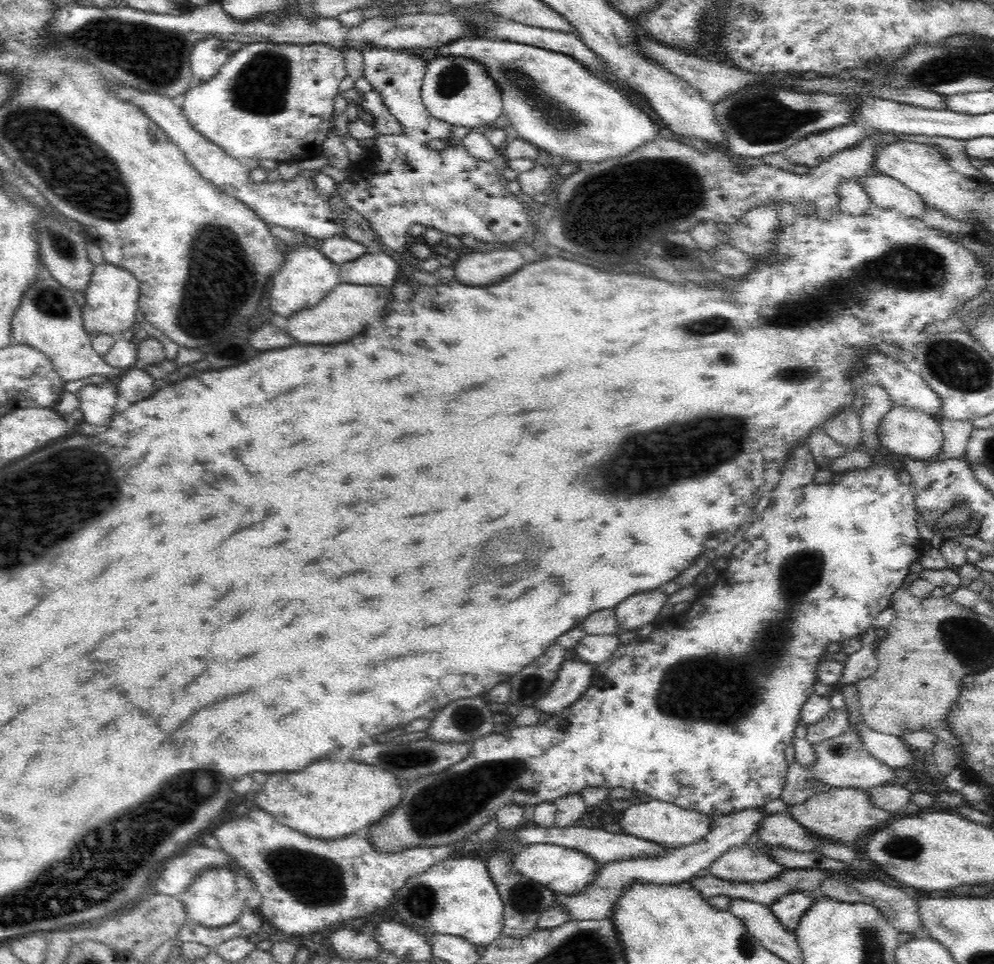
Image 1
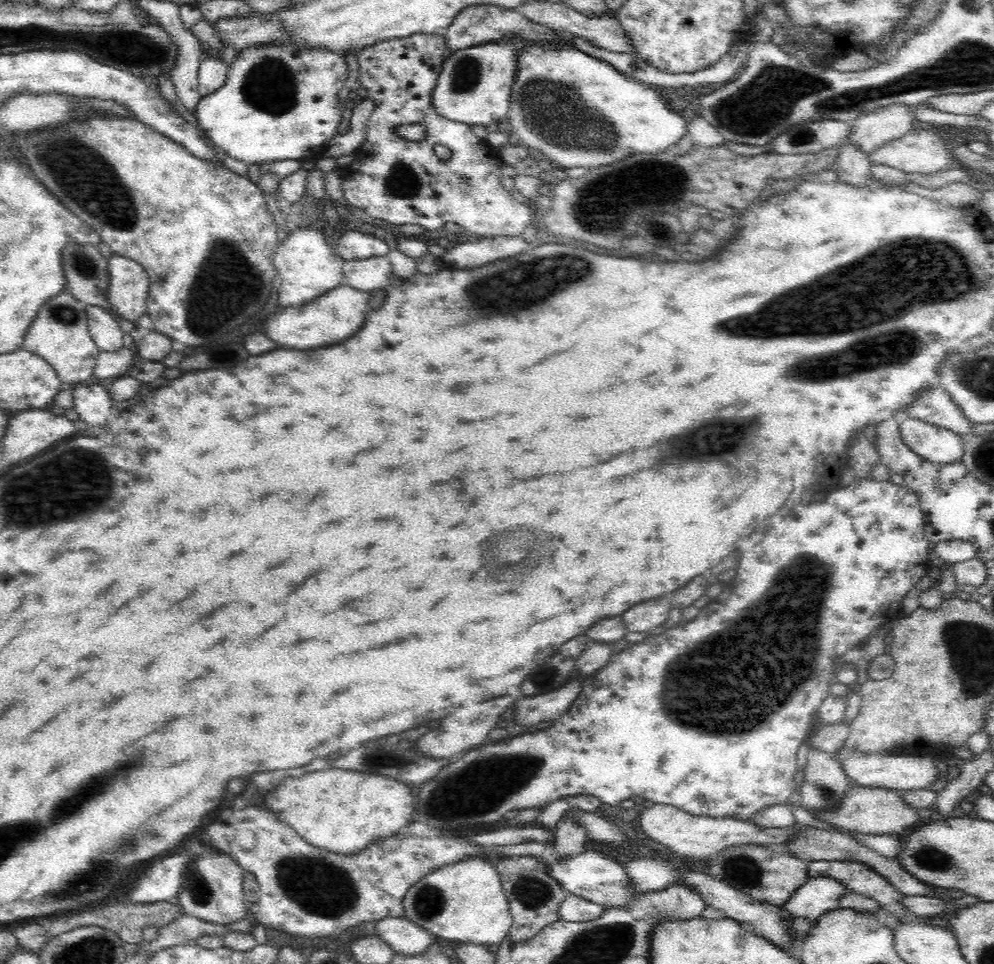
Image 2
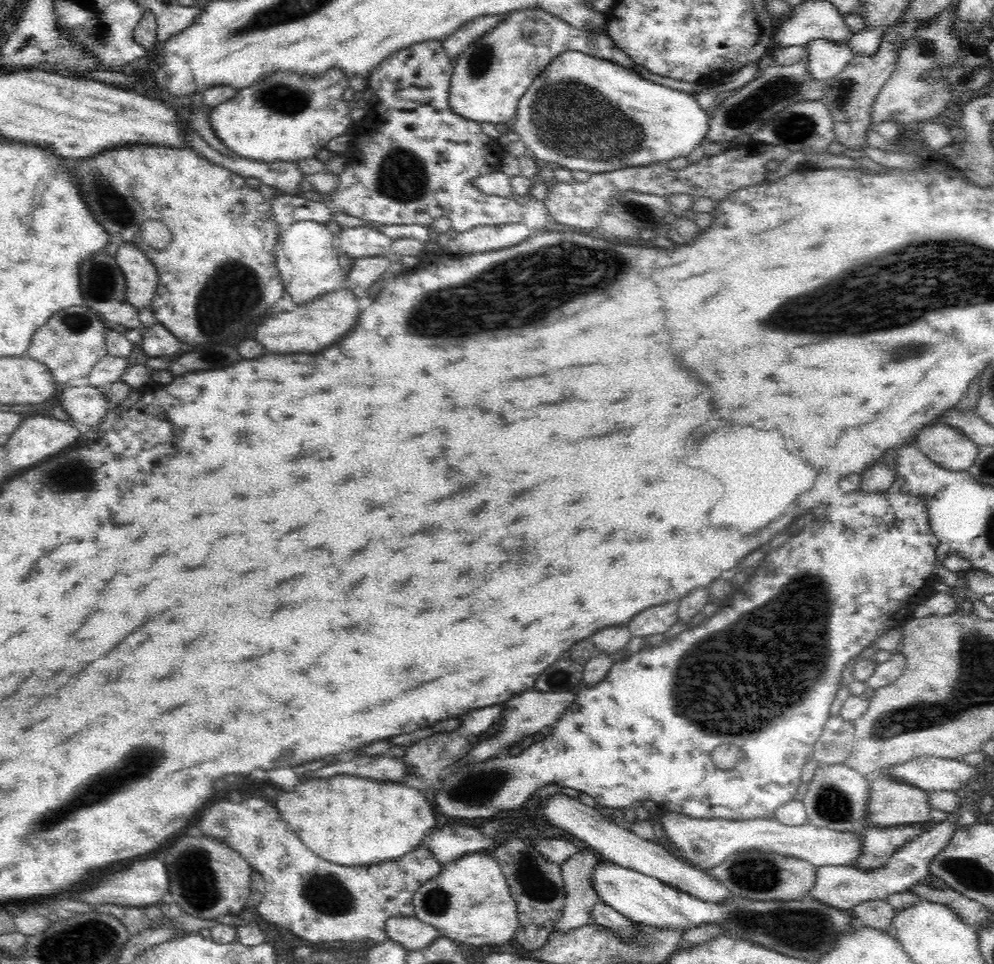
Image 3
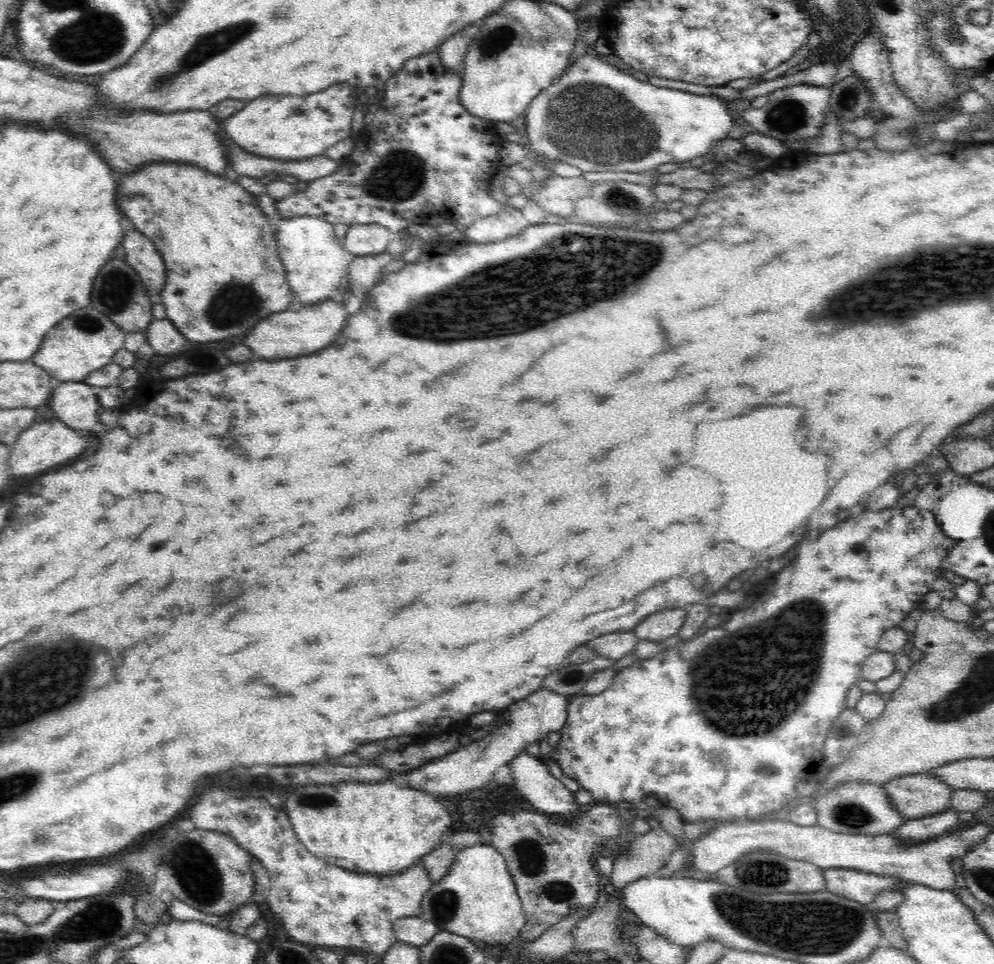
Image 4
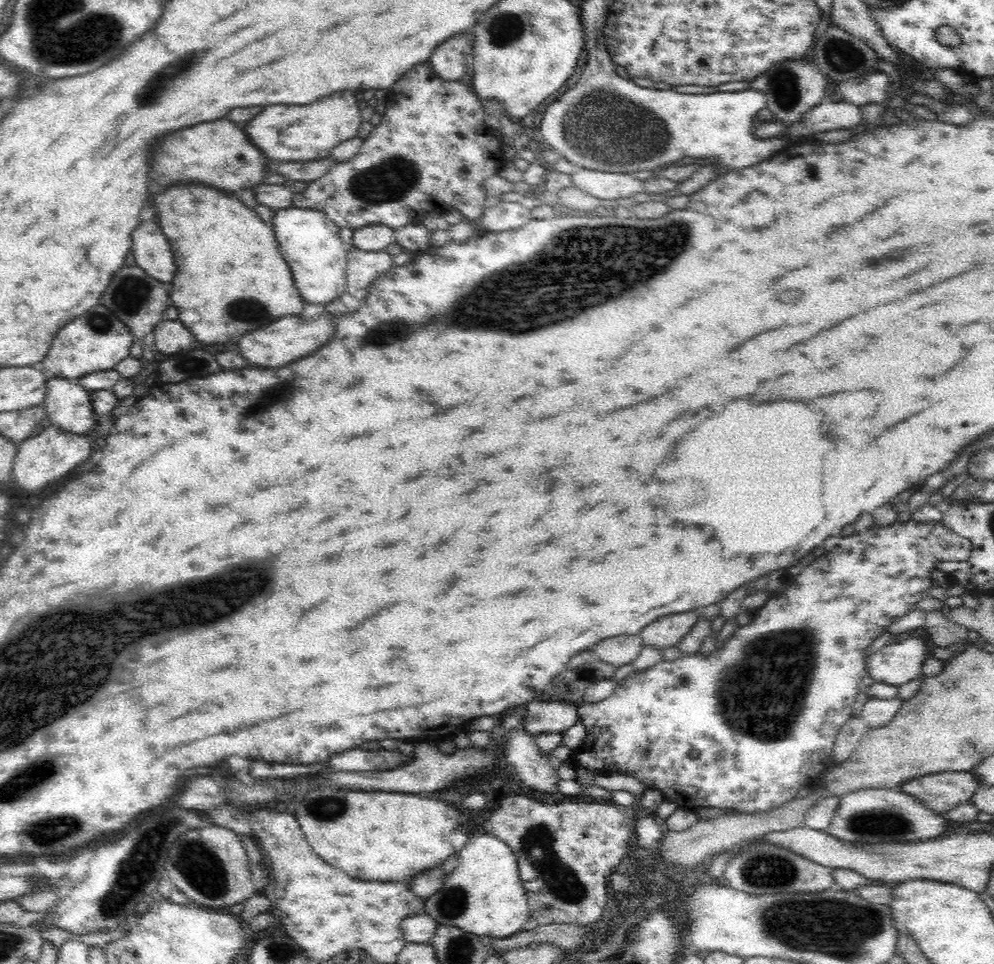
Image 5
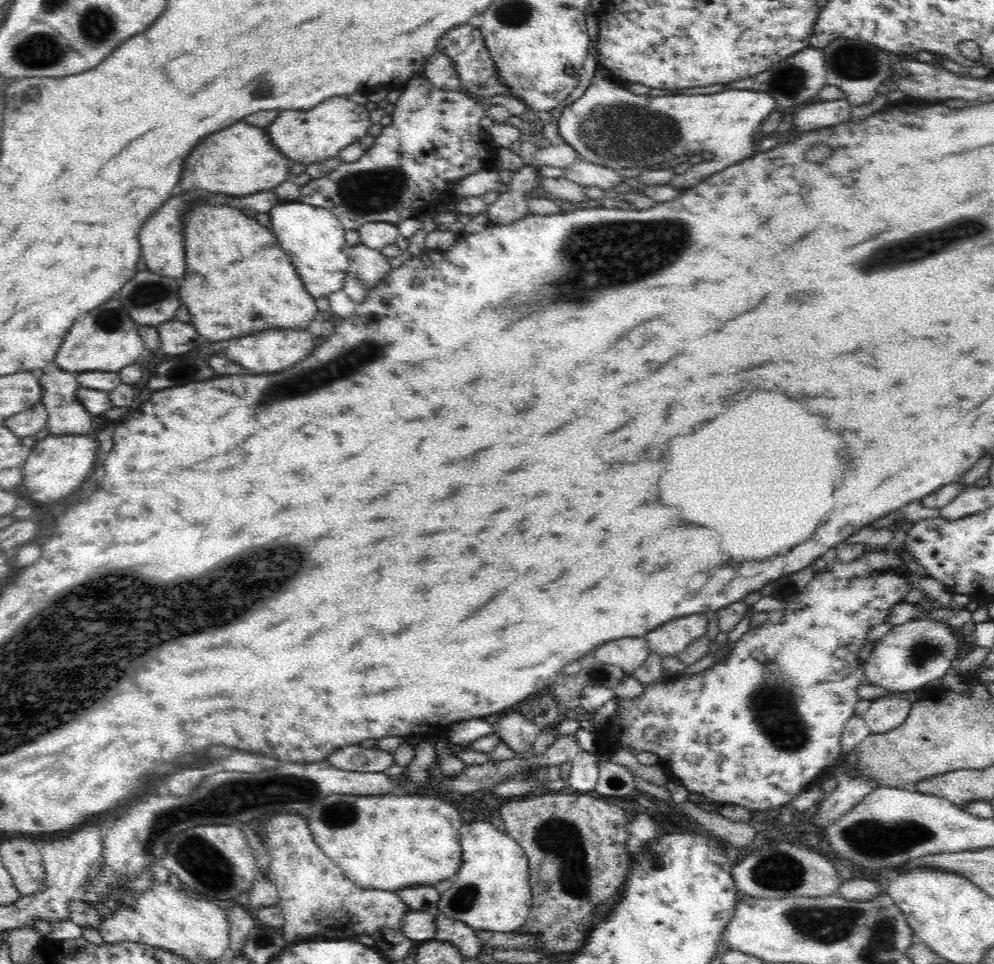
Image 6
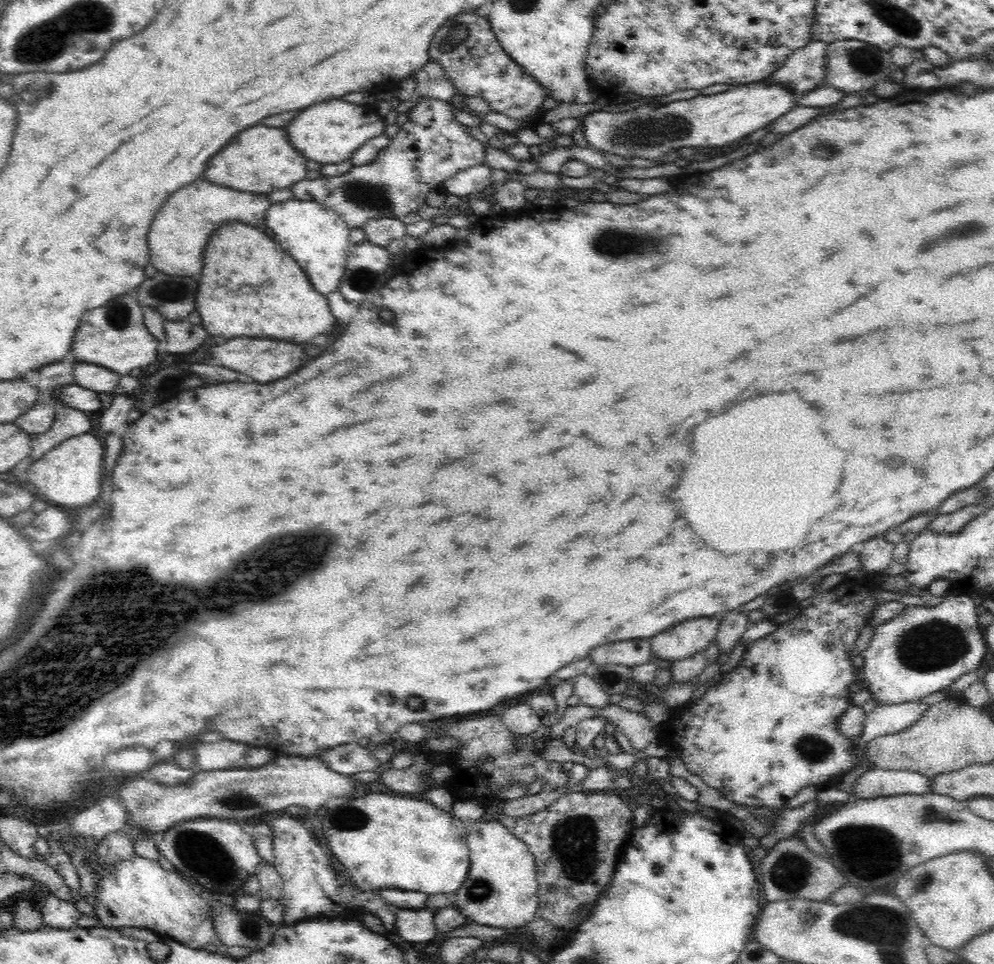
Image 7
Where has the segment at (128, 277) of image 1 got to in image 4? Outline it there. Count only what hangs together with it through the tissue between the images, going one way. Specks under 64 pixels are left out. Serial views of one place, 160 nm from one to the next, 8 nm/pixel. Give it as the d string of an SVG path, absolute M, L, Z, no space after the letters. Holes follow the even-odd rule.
M128 218L122 222L126 228L124 234L124 260L130 267L136 270L136 273L146 285L146 291L152 298L158 298L158 294L164 288L167 278L167 268L162 255L154 247L154 242L149 240L142 232L134 228Z

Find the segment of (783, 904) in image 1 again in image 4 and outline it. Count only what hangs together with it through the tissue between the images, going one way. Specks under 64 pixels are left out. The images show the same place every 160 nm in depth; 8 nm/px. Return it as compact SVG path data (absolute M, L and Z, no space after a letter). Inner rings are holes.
M824 869L824 890L860 904L870 905L881 890L900 890L906 884L893 876L880 876L852 869Z

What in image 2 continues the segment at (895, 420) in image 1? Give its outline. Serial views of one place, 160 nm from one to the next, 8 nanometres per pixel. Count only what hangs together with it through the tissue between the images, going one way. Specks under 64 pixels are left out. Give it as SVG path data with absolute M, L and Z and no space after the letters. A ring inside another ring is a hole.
M916 418L900 421L902 441L923 459L936 464L961 462L964 456L964 438L935 424Z

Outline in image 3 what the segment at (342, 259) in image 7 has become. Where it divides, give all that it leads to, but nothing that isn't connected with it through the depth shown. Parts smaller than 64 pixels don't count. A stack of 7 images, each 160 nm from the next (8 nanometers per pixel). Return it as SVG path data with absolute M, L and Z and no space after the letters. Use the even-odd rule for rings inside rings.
M301 221L281 228L274 254L286 290L296 304L304 304L343 286L345 277L340 266L340 254L336 237L326 224Z

